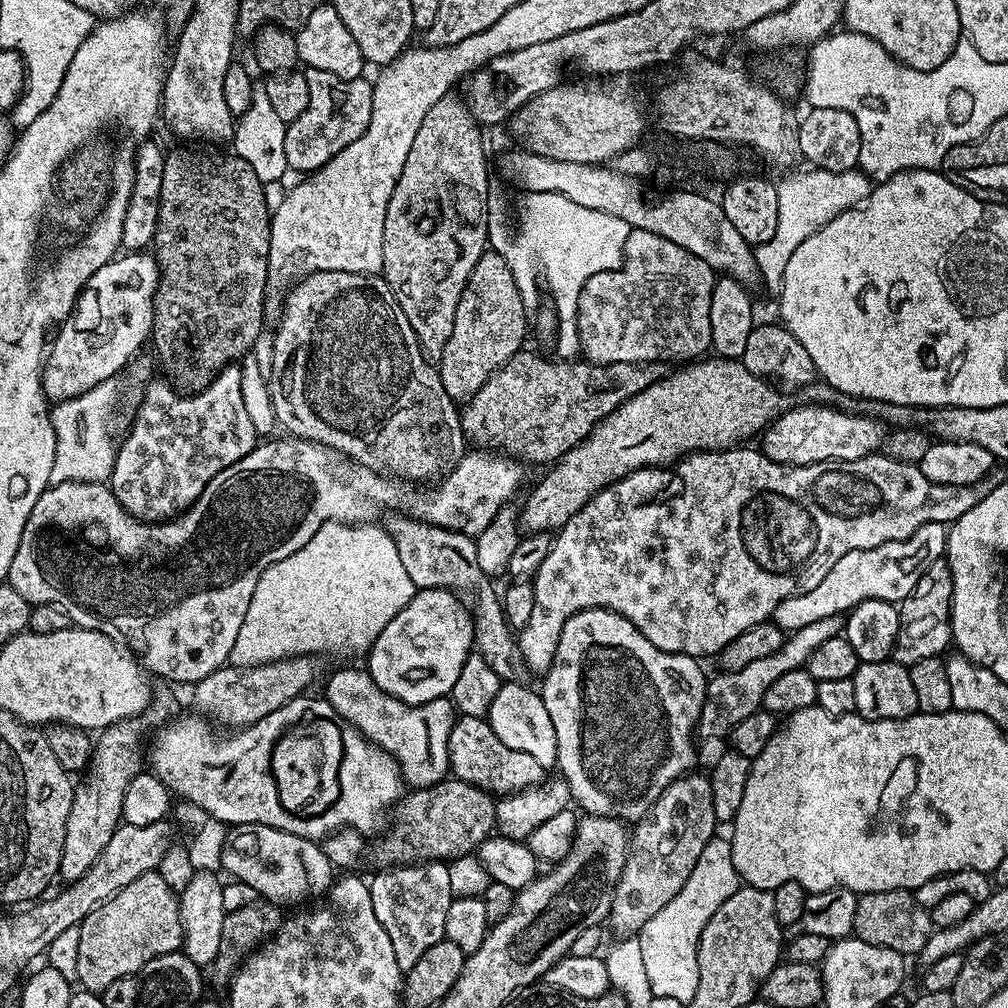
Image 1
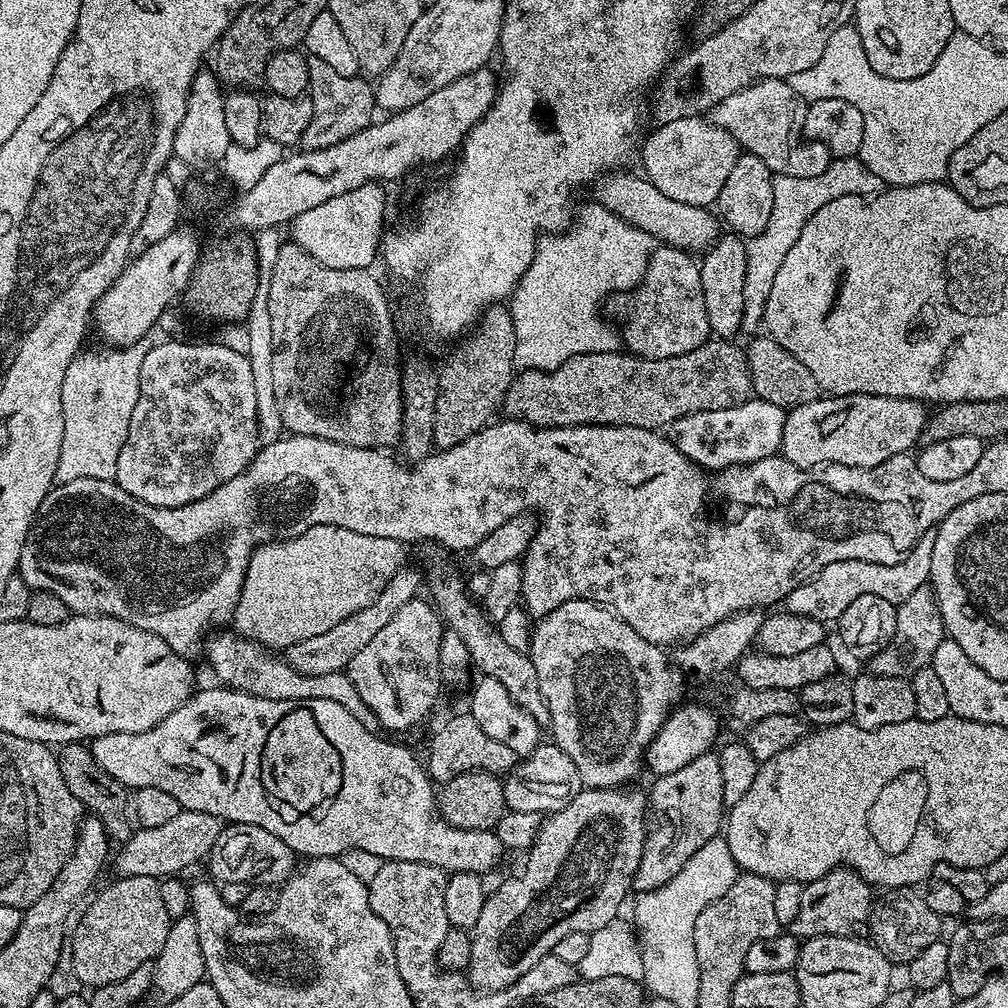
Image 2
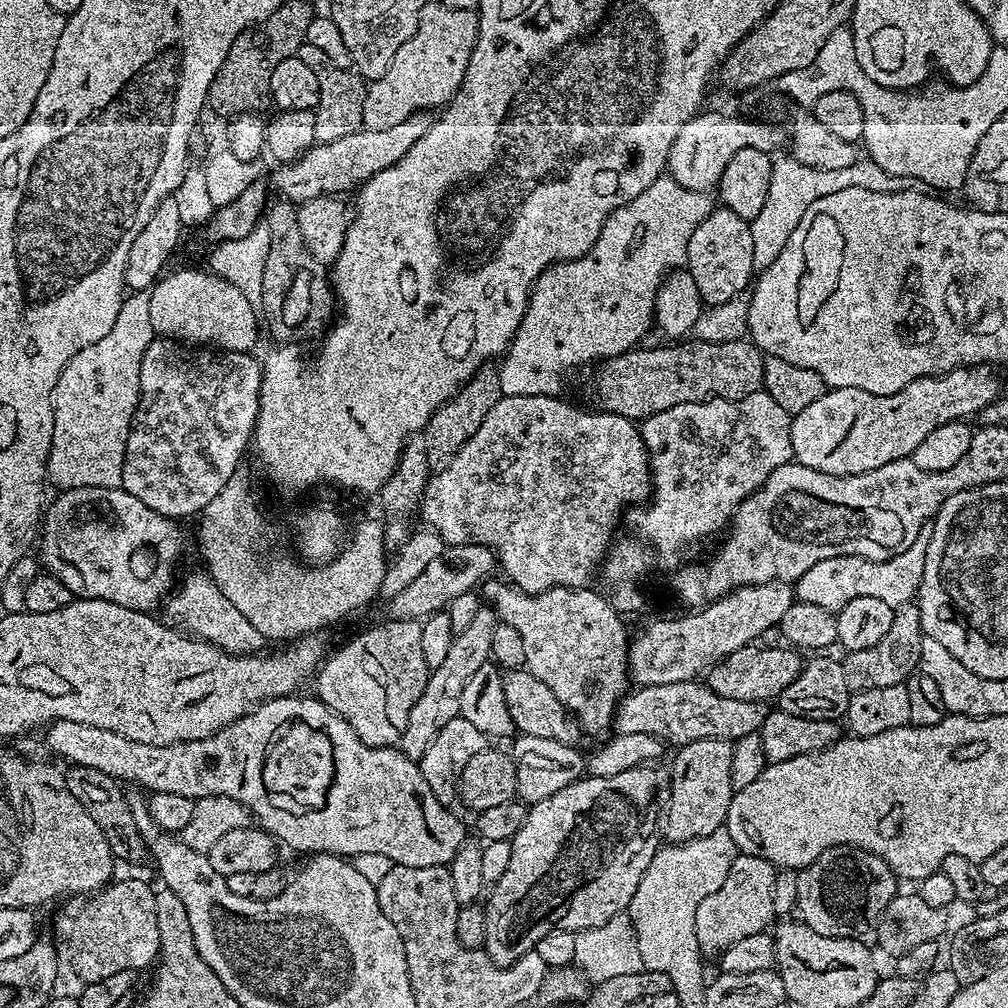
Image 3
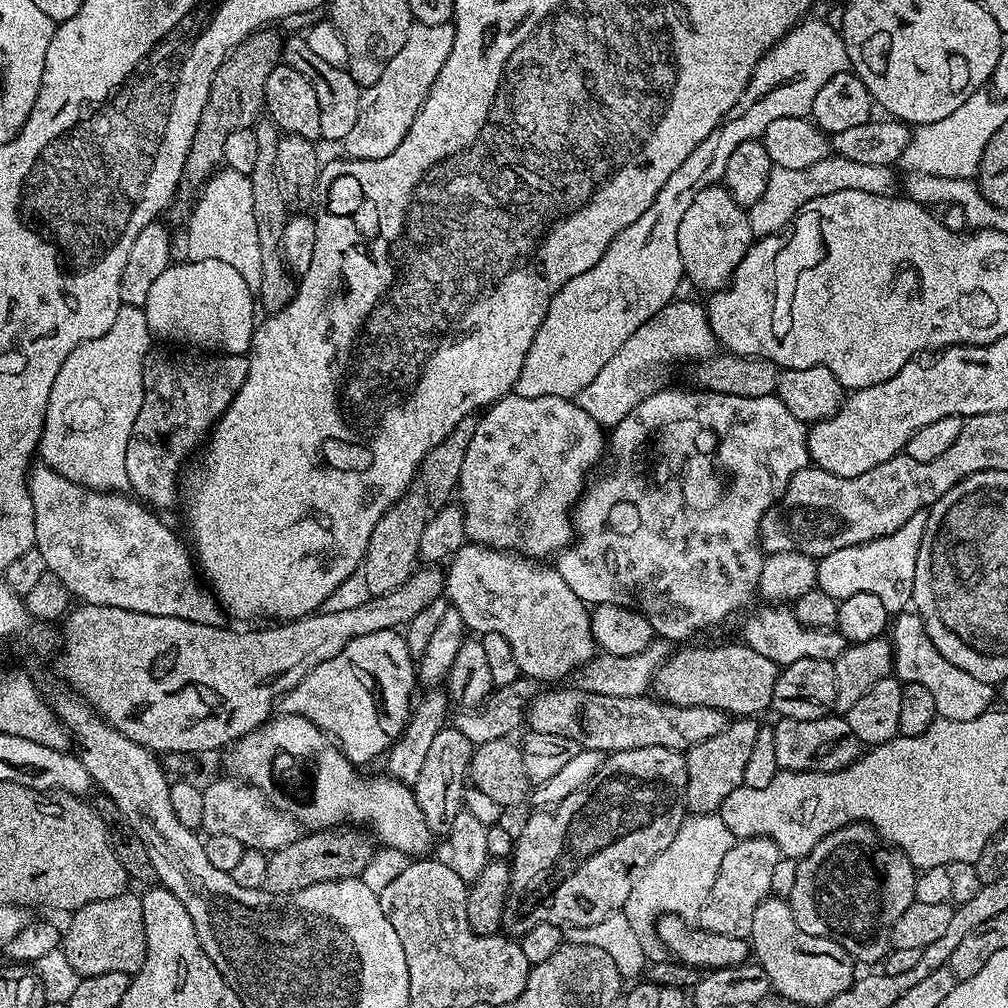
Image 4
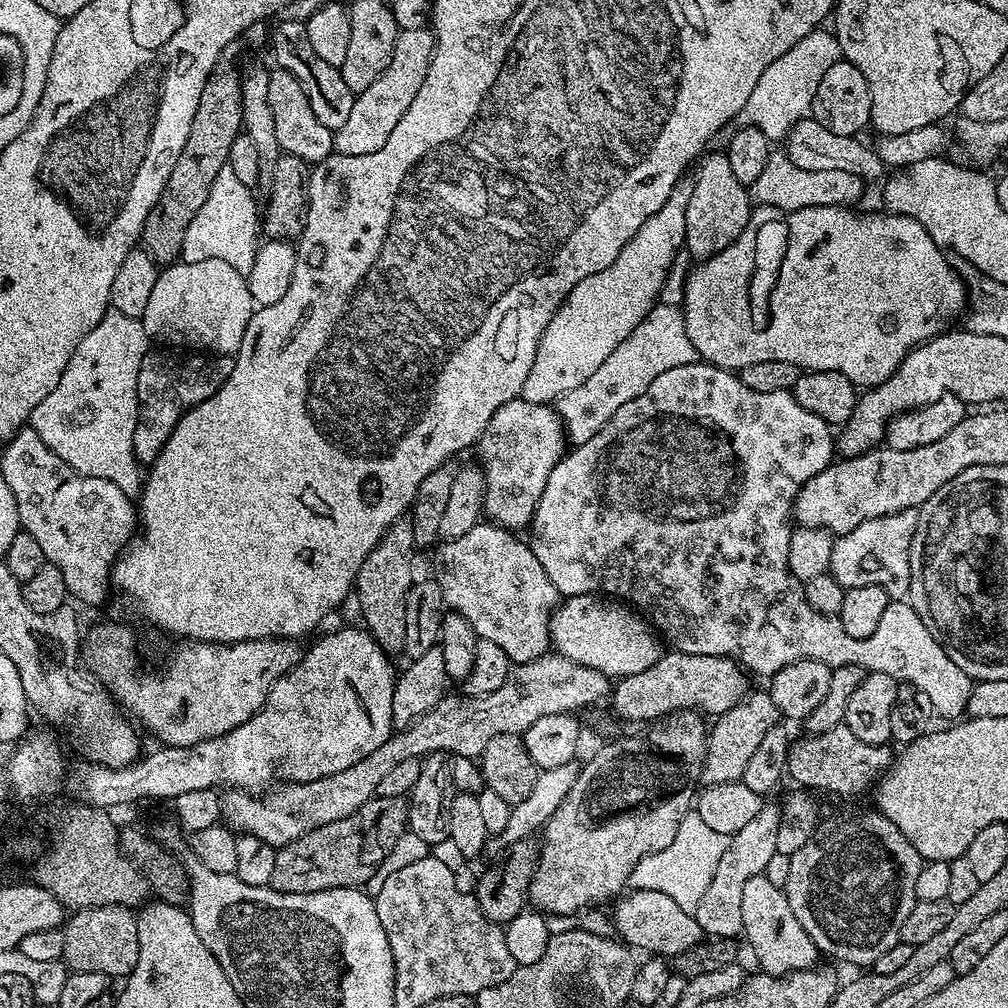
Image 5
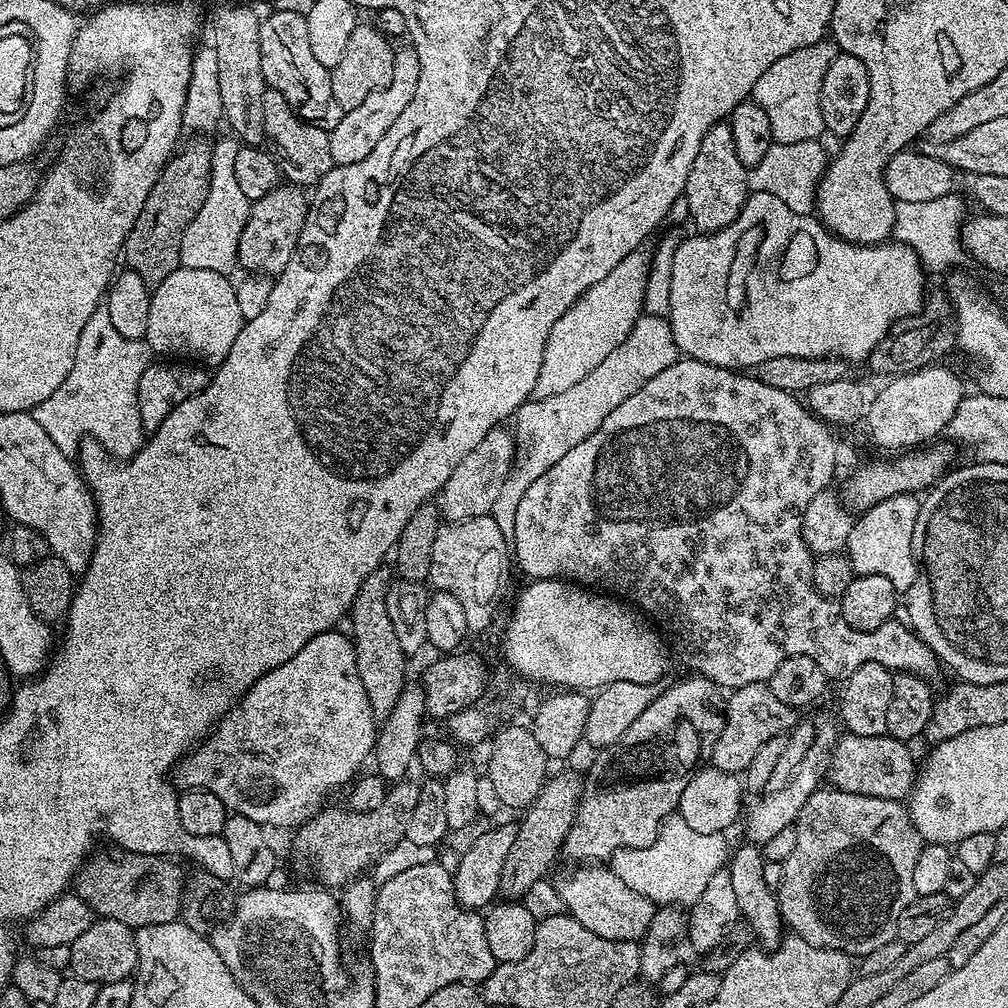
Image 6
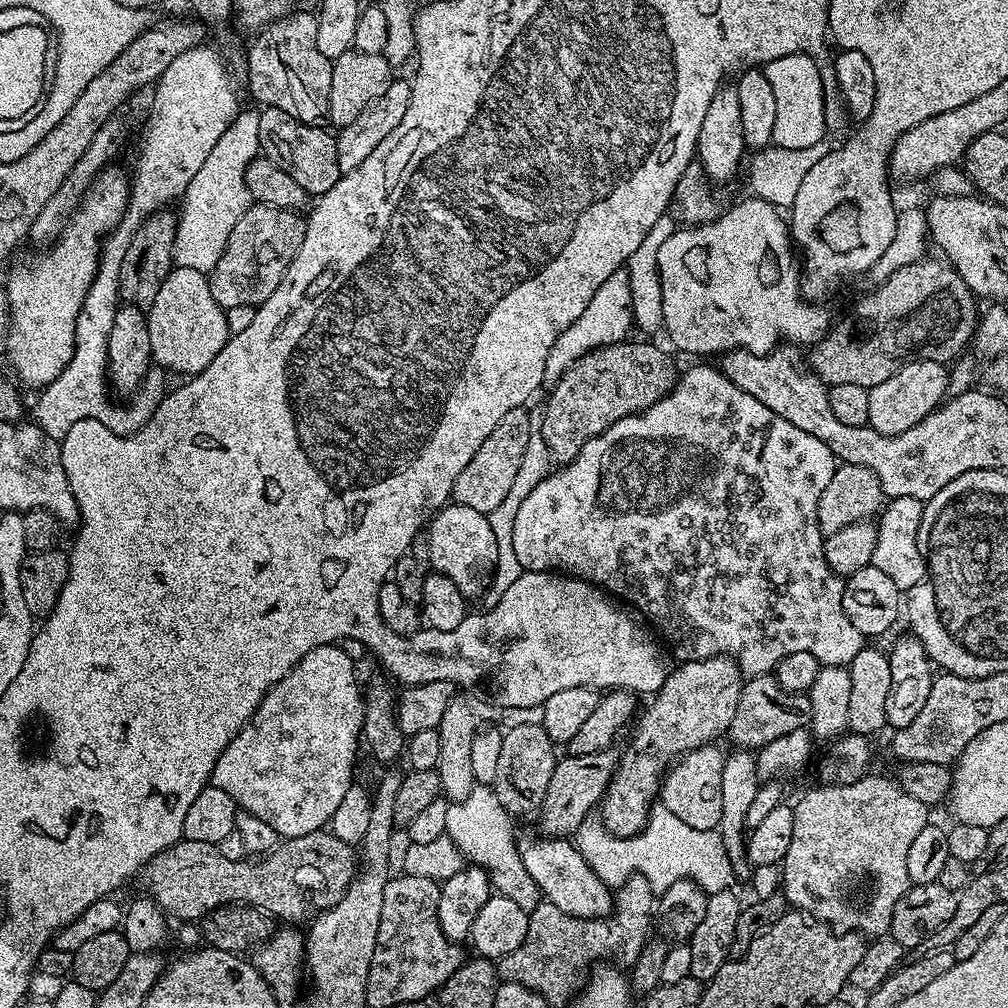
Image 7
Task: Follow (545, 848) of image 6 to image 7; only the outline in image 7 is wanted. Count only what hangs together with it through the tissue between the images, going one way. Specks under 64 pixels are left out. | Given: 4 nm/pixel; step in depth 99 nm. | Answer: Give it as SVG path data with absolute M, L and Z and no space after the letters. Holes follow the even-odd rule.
M612 748L602 750L598 754L564 754L557 759L554 774L550 774L550 786L546 786L546 798L542 798L538 813L540 828L544 831L541 833L545 837L571 837L585 820L593 815L594 809L603 801L604 791L612 781L617 759L617 753Z

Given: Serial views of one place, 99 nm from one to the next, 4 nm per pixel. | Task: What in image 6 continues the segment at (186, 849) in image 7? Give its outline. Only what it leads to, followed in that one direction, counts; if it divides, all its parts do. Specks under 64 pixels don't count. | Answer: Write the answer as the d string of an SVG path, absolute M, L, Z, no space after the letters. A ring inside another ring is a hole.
M112 850L116 852L100 852L89 855L88 859L84 861L84 864L80 867L79 872L76 874L74 881L74 895L78 898L82 898L82 902L86 902L92 907L93 913L97 917L113 920L114 922L122 922L127 928L133 930L141 928L142 926L154 926L155 924L165 924L166 922L174 922L180 920L180 906L184 903L184 889L186 887L186 872L179 868L177 861L170 856L147 856L146 854L138 854L137 852L125 852L123 850Z

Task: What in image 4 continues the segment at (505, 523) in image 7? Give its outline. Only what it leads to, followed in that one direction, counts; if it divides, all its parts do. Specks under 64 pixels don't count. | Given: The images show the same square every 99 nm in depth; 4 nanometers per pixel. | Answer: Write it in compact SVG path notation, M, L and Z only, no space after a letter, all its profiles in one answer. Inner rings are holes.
M695 299L673 300L672 303L662 306L654 318L642 322L626 343L620 347L602 366L602 370L591 382L586 385L577 396L575 401L594 422L598 422L605 429L615 428L638 402L642 402L653 391L652 375L659 368L668 368L679 360L692 360L699 362L707 360L717 351L716 336L712 333L712 327L708 321L708 313L703 303L695 304Z

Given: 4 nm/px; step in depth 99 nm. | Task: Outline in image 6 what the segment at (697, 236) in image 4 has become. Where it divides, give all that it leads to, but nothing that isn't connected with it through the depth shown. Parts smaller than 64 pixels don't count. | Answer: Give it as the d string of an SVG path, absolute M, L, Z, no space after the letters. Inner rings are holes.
M721 122L710 126L710 130L706 130L706 138L702 138L702 146L698 146L694 166L690 166L683 195L683 199L688 202L688 220L696 223L697 233L717 232L738 218L750 195L748 173L749 169L738 162L738 154L734 151L731 123Z

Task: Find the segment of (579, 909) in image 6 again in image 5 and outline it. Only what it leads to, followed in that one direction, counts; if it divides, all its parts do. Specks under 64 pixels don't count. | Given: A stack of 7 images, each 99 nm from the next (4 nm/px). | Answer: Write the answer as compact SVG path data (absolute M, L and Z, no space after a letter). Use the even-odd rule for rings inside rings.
M658 890L629 891L615 901L614 907L616 909L610 912L610 919L614 925L615 935L627 947L633 950L641 948L642 951L648 952L644 954L655 954L660 958L671 958L682 954L687 948L693 948L695 944L705 939L704 931L698 926L695 915L682 910L682 906L678 906L678 902L674 902L674 898L669 898L666 894L658 894Z

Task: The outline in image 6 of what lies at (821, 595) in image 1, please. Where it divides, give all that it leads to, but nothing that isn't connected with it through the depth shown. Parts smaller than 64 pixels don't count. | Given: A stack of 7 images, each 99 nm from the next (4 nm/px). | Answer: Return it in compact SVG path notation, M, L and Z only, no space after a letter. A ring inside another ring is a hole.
M907 492L886 502L878 502L873 508L865 508L850 530L846 555L856 575L882 574L890 578L897 593L907 593L908 587L918 578L916 551L912 549L914 522L918 522L921 497Z

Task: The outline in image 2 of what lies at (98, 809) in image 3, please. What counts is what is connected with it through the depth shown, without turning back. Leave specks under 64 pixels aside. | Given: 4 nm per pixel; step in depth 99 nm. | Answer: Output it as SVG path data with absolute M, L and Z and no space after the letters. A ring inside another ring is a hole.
M84 742L61 744L56 752L56 761L58 770L62 770L62 782L66 782L70 794L74 794L74 798L78 798L78 802L91 815L97 816L102 826L106 826L109 841L123 842L130 839L134 831L134 820L130 815L129 789L110 778L110 774L106 774L106 770L98 766L91 747Z

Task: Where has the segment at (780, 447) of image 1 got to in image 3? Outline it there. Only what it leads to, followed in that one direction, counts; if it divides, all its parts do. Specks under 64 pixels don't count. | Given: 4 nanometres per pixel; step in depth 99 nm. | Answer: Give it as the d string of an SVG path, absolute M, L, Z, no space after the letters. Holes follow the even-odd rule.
M973 364L971 368L955 368L941 376L927 376L926 378L918 378L914 382L910 382L903 388L901 392L894 394L886 394L879 396L878 394L870 394L866 390L858 390L857 388L828 388L818 398L818 402L810 402L810 406L806 406L806 410L795 413L792 416L792 429L790 430L790 442L792 443L792 454L795 463L806 466L810 470L818 470L822 474L834 474L835 476L853 476L854 474L862 474L866 470L878 470L878 466L886 466L886 462L894 462L895 460L906 460L911 457L914 450L918 450L918 445L926 439L926 434L938 430L938 426L942 426L946 422L954 422L955 420L964 420L970 418L968 416L978 414L981 409L990 406L990 402L994 402L997 396L1001 395L1000 380L995 376L993 369L986 364Z

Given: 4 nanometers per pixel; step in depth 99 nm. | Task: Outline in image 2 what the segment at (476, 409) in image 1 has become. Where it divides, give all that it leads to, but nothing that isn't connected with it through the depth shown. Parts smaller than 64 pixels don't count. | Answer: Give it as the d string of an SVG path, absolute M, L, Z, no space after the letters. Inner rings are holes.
M709 338L698 350L674 358L642 358L624 350L578 354L553 372L524 370L513 379L504 395L503 411L538 428L565 428L579 424L609 424L635 428L667 429L673 422L692 412L729 408L753 395L748 354L728 338Z

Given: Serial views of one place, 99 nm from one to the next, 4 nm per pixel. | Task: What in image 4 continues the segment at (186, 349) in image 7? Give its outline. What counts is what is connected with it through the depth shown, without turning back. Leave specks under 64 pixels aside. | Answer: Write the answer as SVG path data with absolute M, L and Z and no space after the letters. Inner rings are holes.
M214 258L205 260L188 260L179 264L173 262L166 270L162 270L150 290L144 303L144 313L148 329L153 337L164 342L175 342L180 346L191 346L196 350L207 350L212 354L225 356L242 356L252 347L252 334L256 330L258 315L256 316L257 301L254 299L254 289L246 286L246 278L230 266L230 262L218 262Z

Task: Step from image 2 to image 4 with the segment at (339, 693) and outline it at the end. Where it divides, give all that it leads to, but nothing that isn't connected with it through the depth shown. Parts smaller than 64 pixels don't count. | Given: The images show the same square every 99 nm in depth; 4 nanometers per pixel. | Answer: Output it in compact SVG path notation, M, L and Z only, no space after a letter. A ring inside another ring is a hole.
M42 462L28 473L28 493L34 506L34 546L42 554L48 571L66 586L69 597L77 596L80 604L114 606L118 610L134 610L134 614L182 618L199 624L221 623L222 605L207 587L200 588L193 553L180 545L179 538L156 517L159 515L151 507L122 492L85 490Z

